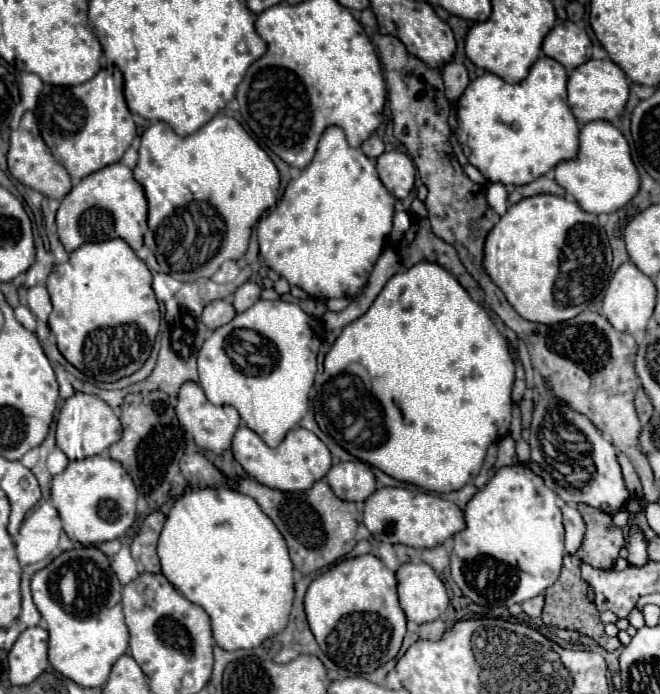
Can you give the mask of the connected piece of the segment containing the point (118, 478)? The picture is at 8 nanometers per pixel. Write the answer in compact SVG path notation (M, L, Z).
M92 456L70 462L66 470L52 480L52 504L56 506L62 528L72 542L84 546L120 538L136 520L138 492L130 474L108 456Z

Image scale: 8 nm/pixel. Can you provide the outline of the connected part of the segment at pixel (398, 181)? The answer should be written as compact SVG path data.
M398 150L384 152L376 160L378 176L382 184L396 196L396 198L406 198L410 190L414 188L414 178L416 178L416 168L414 162Z

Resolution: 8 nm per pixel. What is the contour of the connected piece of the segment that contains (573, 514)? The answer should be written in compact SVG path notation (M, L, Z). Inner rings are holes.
M568 504L562 506L562 514L564 514L564 528L566 528L566 552L576 554L586 532L586 524L574 506Z

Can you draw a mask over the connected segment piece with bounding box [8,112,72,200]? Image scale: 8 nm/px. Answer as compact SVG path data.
M26 112L22 116L20 126L16 130L12 130L10 150L8 150L8 170L10 170L10 174L20 184L24 184L28 188L34 188L34 190L42 192L48 198L62 200L70 192L70 188L72 188L72 182L70 182L70 176L66 172L66 168L62 168L62 164L58 164L54 160L52 152L46 148L46 144L44 144L42 136L40 136L40 130L38 130L38 124L36 124L32 112Z

